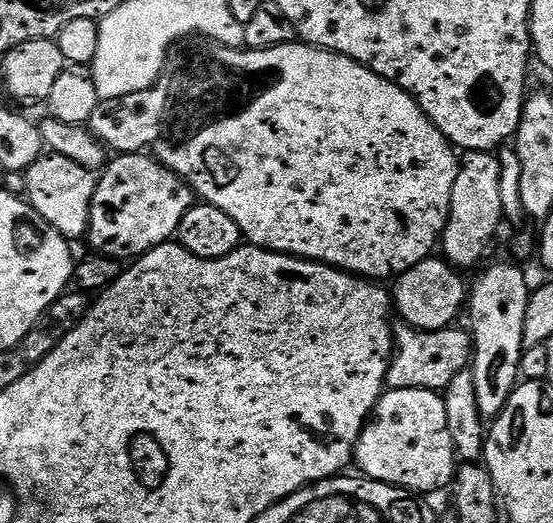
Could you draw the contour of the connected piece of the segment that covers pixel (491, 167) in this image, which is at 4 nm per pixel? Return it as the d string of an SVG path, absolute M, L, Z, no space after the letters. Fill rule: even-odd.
M471 150L461 155L456 184L452 184L450 219L440 239L440 250L447 262L455 268L474 266L486 254L490 241L498 234L498 225L504 222L500 200L501 166L497 153L489 150Z

